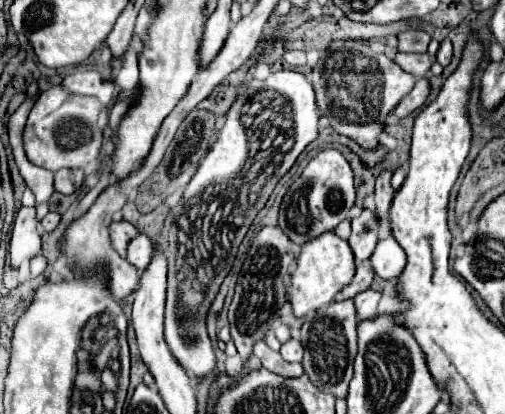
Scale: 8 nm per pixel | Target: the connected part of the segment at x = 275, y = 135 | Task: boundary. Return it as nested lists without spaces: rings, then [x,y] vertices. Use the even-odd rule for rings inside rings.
[[[278,70],[278,78],[258,80],[258,96],[248,86],[242,86],[226,114],[218,140],[200,162],[182,200],[172,208],[174,230],[170,230],[168,246],[164,336],[176,362],[196,380],[216,370],[206,318],[220,284],[230,272],[252,220],[268,202],[278,180],[292,168],[302,150],[318,138],[318,120],[320,110],[314,86],[298,70]]]

